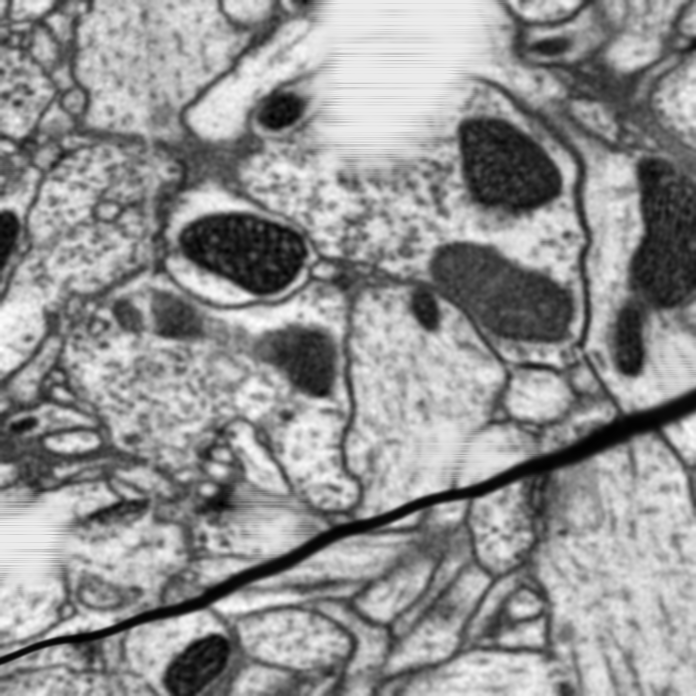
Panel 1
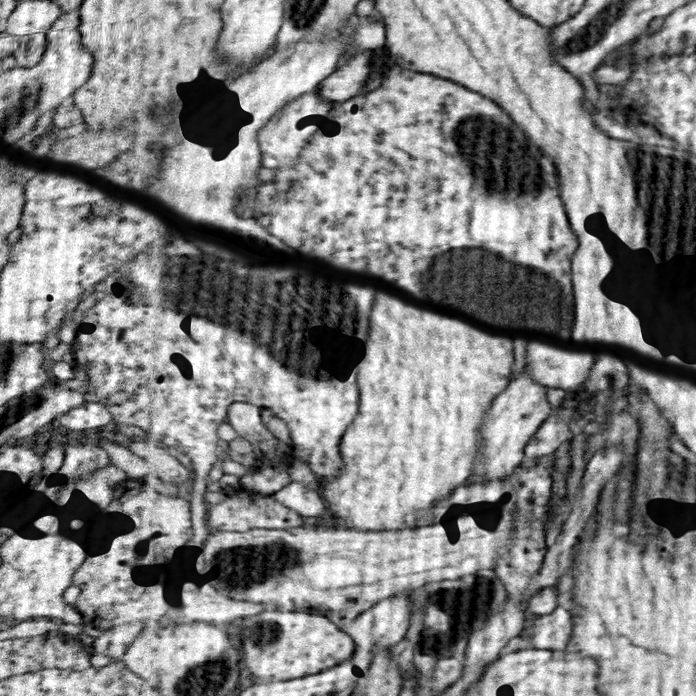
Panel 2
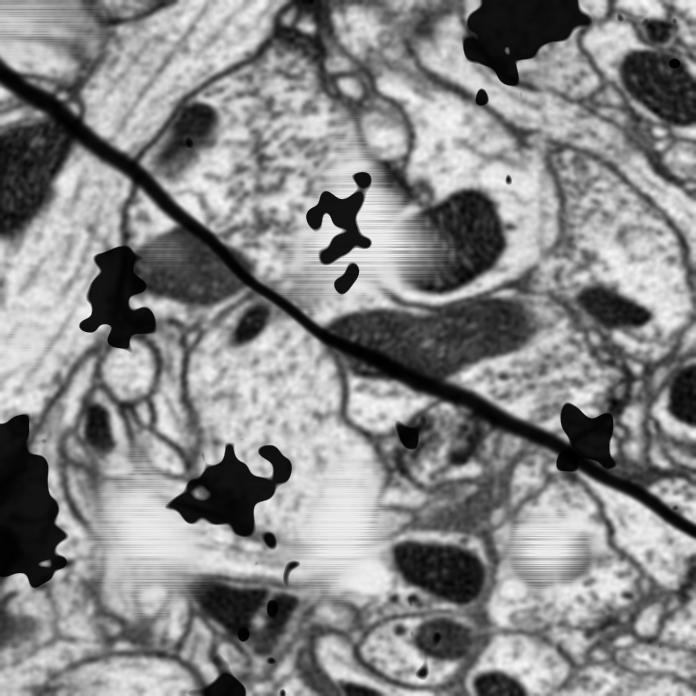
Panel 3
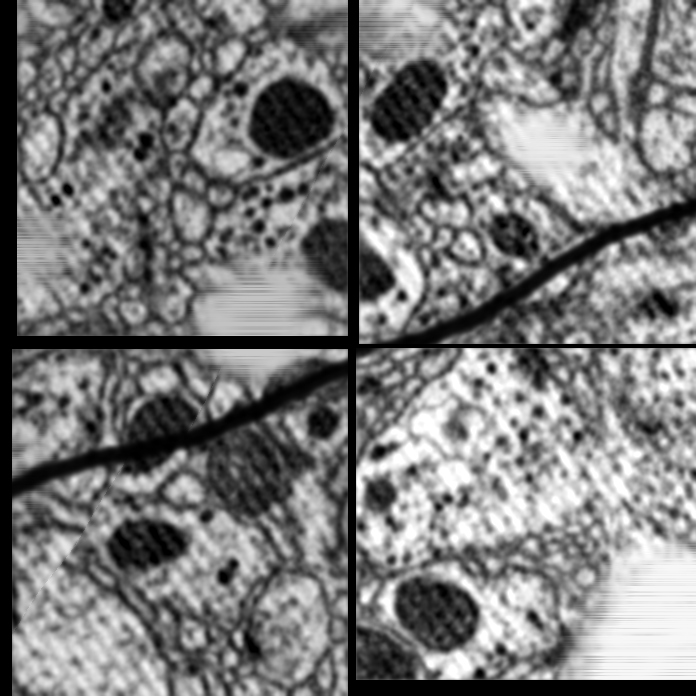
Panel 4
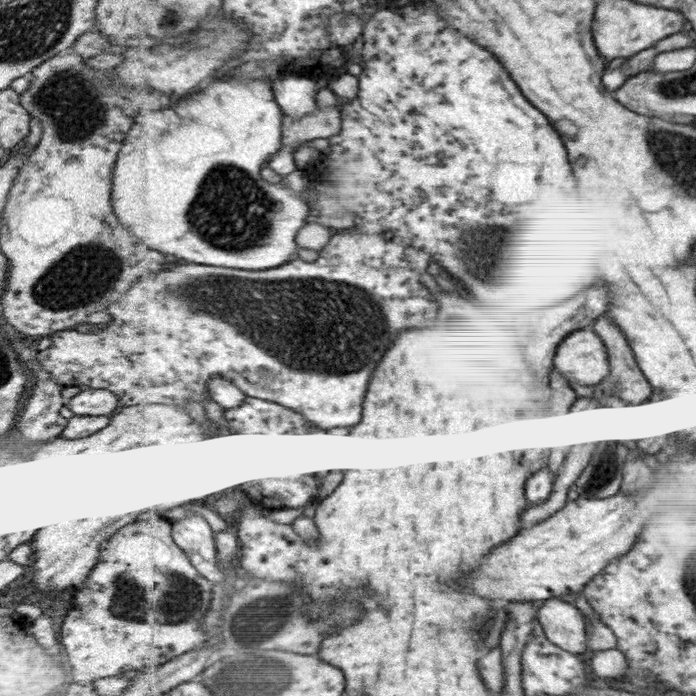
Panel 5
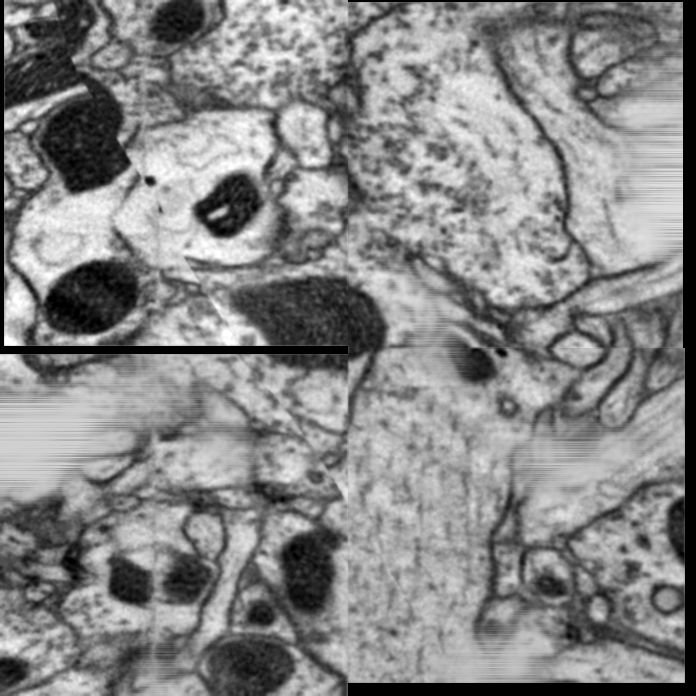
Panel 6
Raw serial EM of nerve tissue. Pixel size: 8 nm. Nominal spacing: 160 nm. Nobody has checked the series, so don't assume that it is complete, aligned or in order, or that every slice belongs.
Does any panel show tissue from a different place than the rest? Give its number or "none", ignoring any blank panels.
4

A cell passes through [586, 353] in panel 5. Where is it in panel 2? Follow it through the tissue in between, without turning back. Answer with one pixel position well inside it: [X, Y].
[560, 359]

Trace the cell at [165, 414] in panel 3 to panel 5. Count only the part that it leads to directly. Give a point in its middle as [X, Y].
[540, 333]

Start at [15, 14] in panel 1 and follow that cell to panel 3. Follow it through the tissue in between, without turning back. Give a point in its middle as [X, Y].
[649, 7]

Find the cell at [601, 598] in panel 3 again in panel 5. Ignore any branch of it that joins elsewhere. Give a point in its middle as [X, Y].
[144, 601]

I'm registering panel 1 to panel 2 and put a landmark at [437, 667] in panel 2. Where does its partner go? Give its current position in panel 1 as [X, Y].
[430, 664]

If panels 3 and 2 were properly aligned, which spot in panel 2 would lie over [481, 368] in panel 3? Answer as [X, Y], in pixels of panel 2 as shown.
[209, 326]

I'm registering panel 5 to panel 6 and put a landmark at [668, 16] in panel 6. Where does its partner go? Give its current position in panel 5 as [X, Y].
[686, 8]

